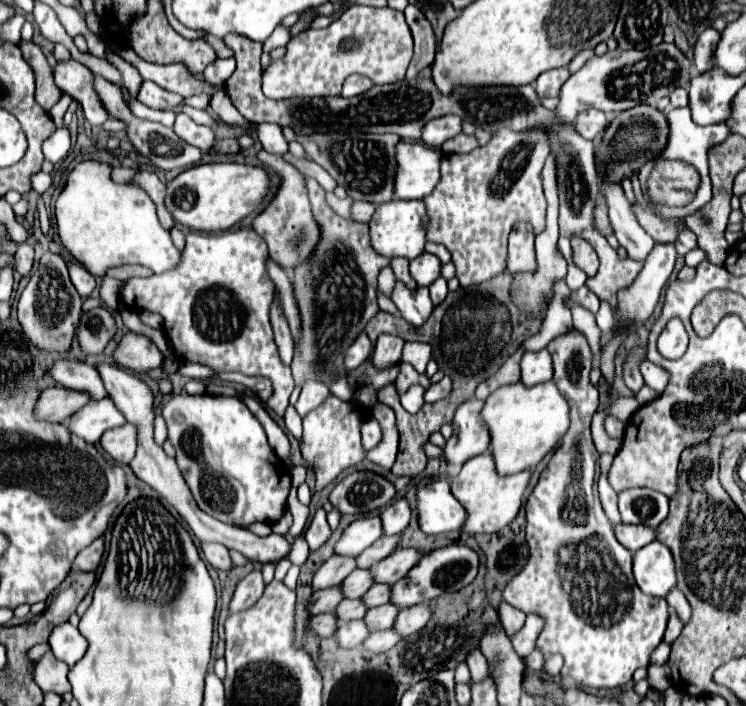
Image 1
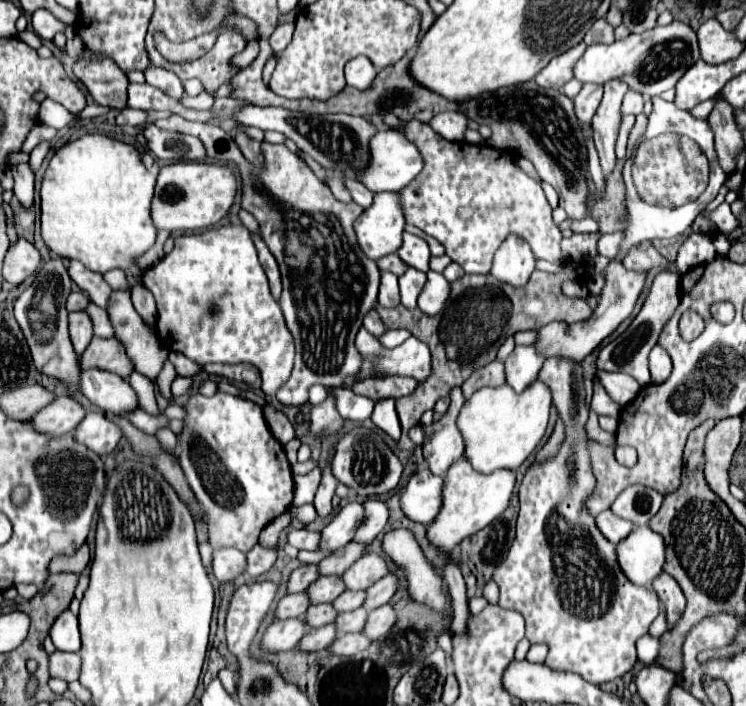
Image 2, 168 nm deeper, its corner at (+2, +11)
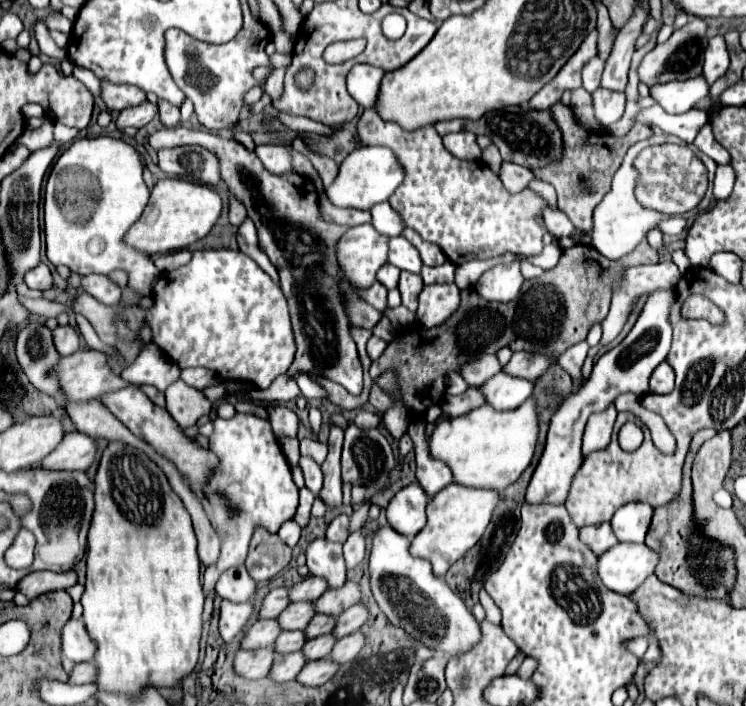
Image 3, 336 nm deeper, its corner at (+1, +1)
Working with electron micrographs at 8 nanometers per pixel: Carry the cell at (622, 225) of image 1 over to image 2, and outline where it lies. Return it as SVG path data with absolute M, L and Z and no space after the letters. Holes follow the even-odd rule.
M607 81L603 101L593 117L593 139L605 173L609 173L615 165L615 139L621 123L621 101L627 91L629 85L623 85L623 81Z

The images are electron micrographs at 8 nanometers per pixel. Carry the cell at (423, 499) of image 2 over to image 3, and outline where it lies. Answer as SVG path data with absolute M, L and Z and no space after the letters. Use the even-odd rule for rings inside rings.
M412 483L412 485L400 489L392 497L392 501L386 509L388 523L396 531L400 531L402 535L414 537L426 525L426 505L428 505L428 501L430 501L430 497L426 495L426 491L418 483Z

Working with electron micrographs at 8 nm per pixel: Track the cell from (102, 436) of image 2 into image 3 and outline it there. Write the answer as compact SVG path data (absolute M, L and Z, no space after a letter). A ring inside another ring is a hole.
M70 431L64 435L60 447L56 447L56 451L52 451L52 455L48 455L48 459L44 459L38 467L86 471L94 463L96 451L98 445L90 435L82 431Z

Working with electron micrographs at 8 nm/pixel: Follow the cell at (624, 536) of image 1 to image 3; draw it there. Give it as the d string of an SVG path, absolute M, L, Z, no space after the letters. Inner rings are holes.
M596 523L596 525L590 525L590 527L582 527L580 529L580 537L598 555L604 553L604 551L608 551L610 547L614 547L618 543L616 535L612 533L610 523Z

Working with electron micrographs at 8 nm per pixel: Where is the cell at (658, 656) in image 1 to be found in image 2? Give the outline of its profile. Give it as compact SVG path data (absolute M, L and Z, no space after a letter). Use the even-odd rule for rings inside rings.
M651 635L639 637L639 641L637 641L637 655L639 655L639 661L651 665L653 659L657 657L657 651L659 651L659 639L653 639Z

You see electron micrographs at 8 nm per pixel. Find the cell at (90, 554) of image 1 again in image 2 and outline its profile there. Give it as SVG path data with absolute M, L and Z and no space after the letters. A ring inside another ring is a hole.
M83 545L77 553L73 553L69 557L55 557L51 561L51 565L47 567L47 571L49 571L49 575L53 575L53 573L75 573L75 575L79 575L87 567L87 563L89 563L89 547Z

